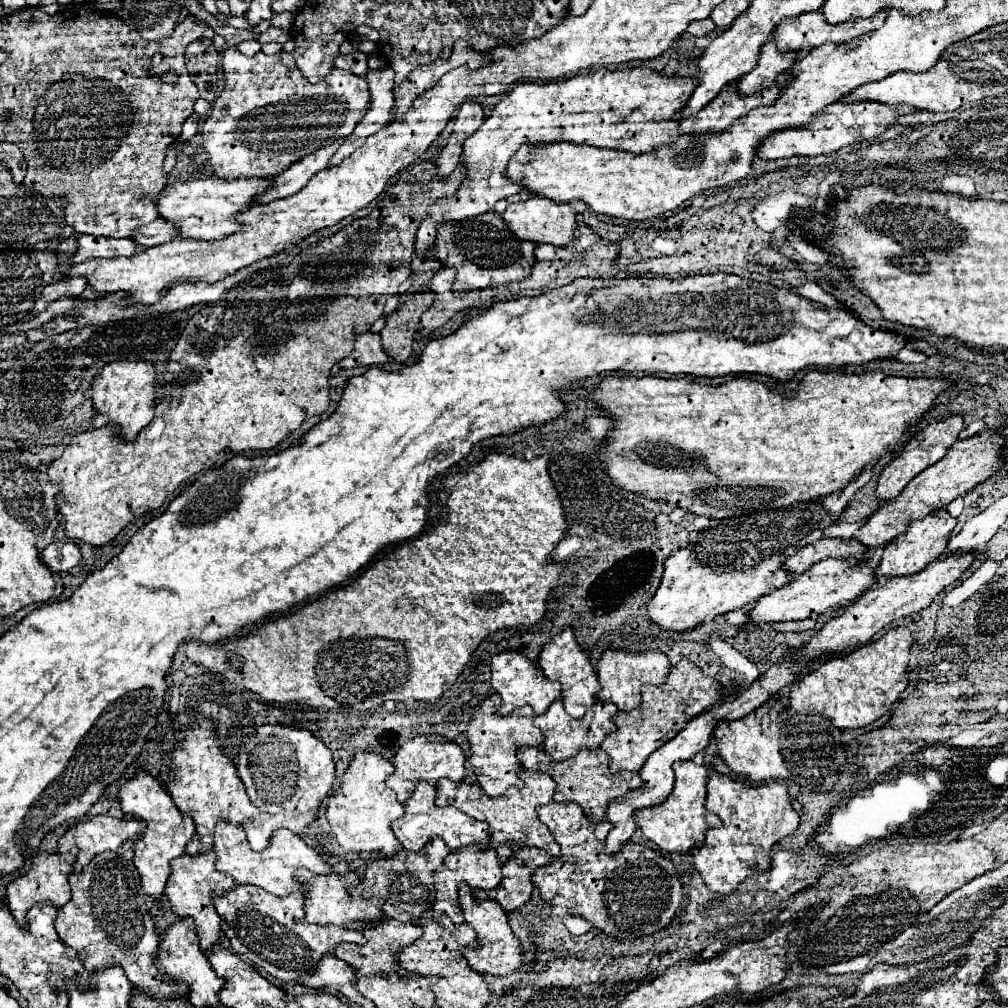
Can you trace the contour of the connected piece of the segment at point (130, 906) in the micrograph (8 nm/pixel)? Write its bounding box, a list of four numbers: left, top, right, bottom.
[56,842,186,998]

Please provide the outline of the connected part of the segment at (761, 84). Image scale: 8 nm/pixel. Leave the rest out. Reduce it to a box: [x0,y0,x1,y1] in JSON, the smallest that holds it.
[736,40,794,96]

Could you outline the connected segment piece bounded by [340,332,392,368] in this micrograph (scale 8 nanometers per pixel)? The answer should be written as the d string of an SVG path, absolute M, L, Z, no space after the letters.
M366 332L356 338L356 346L354 346L352 354L340 362L340 368L356 368L356 366L362 366L362 362L382 364L382 362L390 362L390 360L392 358L382 348L380 334Z

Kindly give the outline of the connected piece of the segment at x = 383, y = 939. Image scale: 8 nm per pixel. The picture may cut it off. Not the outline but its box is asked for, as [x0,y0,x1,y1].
[334,920,422,974]

